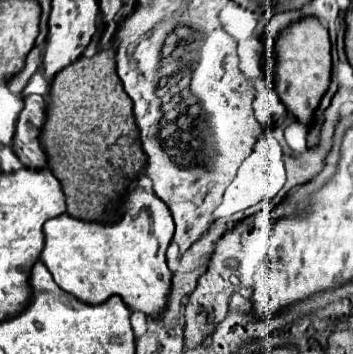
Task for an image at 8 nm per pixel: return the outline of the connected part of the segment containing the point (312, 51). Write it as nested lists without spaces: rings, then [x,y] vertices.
[[[303,17],[287,25],[273,43],[275,57],[275,91],[283,105],[303,123],[311,123],[313,111],[317,109],[323,93],[329,87],[331,75],[331,43],[327,29],[317,17]]]

